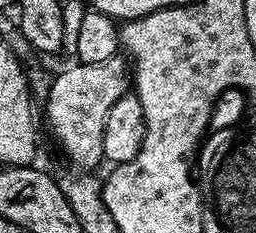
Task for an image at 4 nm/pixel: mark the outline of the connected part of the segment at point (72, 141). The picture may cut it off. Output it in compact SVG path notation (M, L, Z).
M120 54L111 57L111 61L102 61L100 65L87 65L86 63L74 62L73 67L61 71L52 76L49 85L49 95L43 100L45 107L45 119L61 146L61 151L77 167L82 167L82 172L89 173L92 167L103 163L103 129L107 125L107 113L111 113L111 105L119 101L119 97L127 94L131 87L131 71L126 60Z

